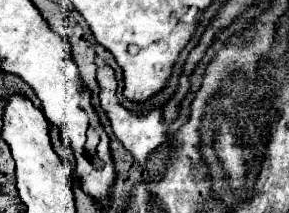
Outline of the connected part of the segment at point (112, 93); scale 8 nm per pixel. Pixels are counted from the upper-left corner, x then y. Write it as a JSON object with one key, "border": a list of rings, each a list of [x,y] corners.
{"border":[[[104,65],[98,69],[98,83],[100,83],[100,105],[102,109],[108,113],[108,119],[110,119],[110,125],[112,125],[112,131],[114,135],[118,137],[118,141],[124,145],[124,149],[136,159],[136,163],[140,167],[146,167],[148,163],[148,157],[154,153],[154,149],[158,149],[164,141],[166,141],[166,133],[168,133],[168,125],[178,117],[178,105],[182,101],[182,93],[170,101],[166,107],[162,109],[154,109],[150,111],[148,115],[142,115],[142,113],[132,113],[132,111],[126,111],[118,99],[116,99],[116,77],[114,77],[114,71],[112,67]]]}

